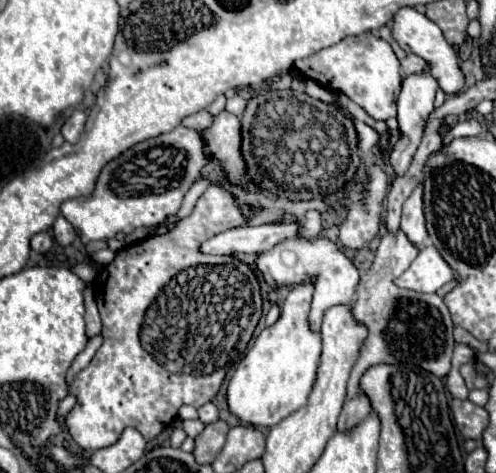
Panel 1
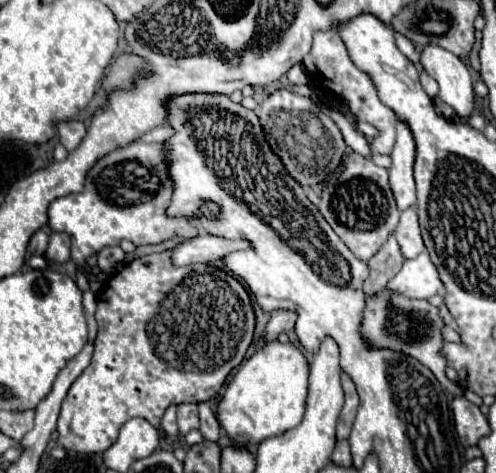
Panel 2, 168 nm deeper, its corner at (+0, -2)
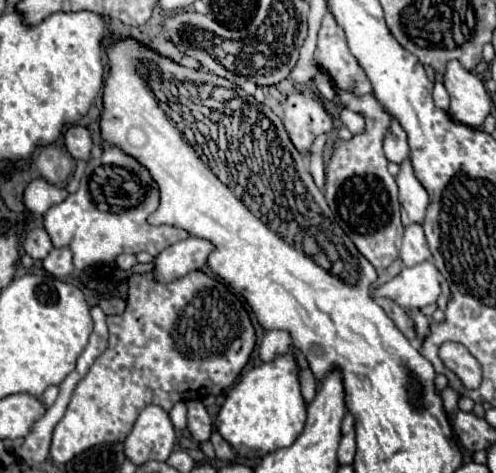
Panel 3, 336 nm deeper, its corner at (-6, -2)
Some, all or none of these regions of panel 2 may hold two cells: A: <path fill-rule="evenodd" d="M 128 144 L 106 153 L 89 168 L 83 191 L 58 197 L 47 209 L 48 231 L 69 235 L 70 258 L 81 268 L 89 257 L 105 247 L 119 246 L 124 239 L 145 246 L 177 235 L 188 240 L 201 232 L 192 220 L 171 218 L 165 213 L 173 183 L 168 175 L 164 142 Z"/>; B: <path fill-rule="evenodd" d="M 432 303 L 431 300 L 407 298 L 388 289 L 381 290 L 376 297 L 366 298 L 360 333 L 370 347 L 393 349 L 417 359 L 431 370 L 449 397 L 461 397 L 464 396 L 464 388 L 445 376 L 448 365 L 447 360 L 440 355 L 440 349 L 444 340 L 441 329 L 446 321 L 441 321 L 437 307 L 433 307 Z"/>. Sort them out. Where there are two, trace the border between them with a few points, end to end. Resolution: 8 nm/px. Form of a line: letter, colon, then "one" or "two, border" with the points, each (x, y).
A: one
B: one

